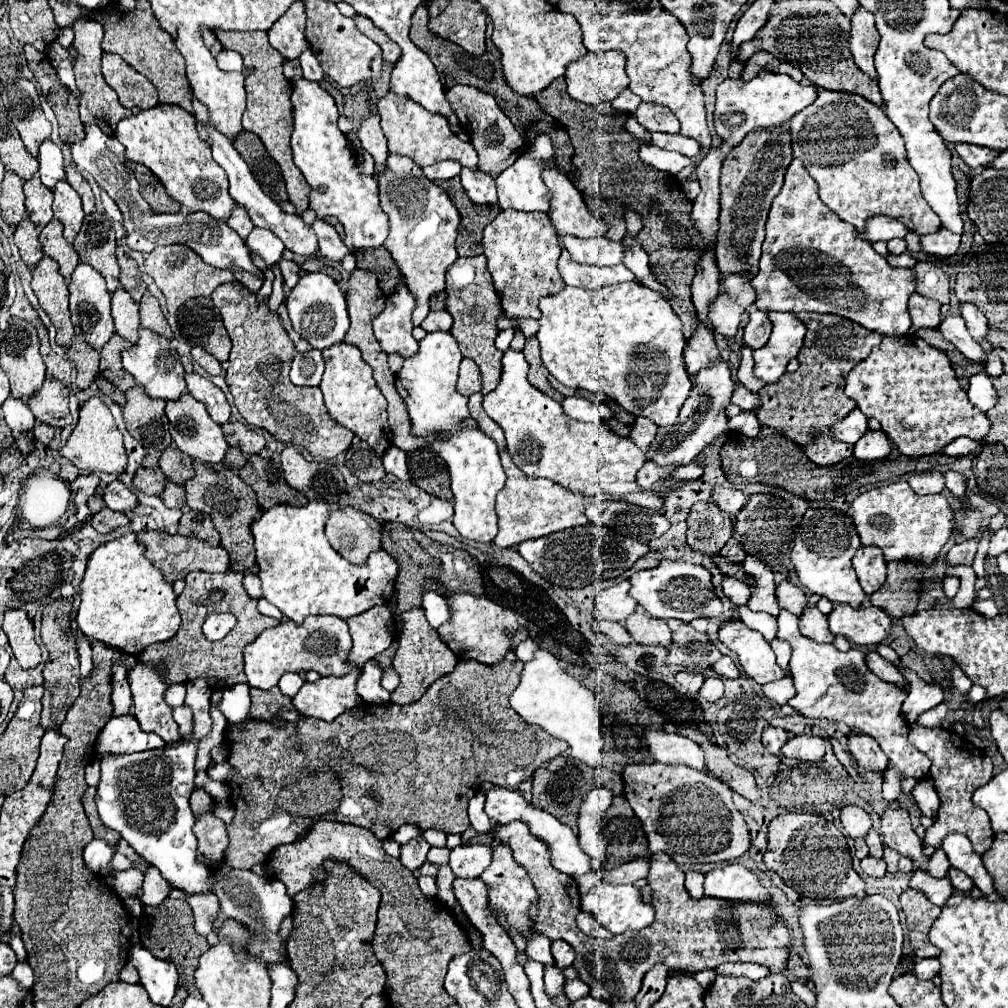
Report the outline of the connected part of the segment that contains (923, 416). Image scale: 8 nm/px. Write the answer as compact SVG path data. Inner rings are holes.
M919 336L883 338L883 342L849 372L845 394L857 402L867 418L881 422L887 438L895 442L905 456L939 454L959 436L979 442L991 426L987 414L969 402L947 354L929 346Z

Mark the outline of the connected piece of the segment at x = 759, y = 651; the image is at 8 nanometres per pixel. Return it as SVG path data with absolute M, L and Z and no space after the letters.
M729 620L719 630L719 642L739 656L739 662L747 676L757 684L767 684L785 678L787 672L777 666L775 654L763 634L747 628L741 620Z

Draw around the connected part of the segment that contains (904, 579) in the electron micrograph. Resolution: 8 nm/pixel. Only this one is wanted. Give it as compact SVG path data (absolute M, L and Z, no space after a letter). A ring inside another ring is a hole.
M889 562L887 564L887 580L879 592L871 594L871 604L877 608L883 608L893 620L901 620L903 616L913 614L919 604L919 592L913 592L915 590L915 580L911 580L913 574L915 574L915 564Z

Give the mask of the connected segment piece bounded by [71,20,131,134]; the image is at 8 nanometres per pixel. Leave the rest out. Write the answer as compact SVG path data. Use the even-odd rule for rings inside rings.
M77 20L71 28L75 30L73 48L77 50L77 58L75 58L75 78L77 78L77 88L79 88L81 94L83 94L83 100L81 100L81 106L79 106L81 120L83 120L85 126L87 126L87 124L97 124L103 132L113 134L117 122L123 120L123 118L129 118L129 116L131 116L131 110L121 106L121 102L117 100L117 92L105 82L105 78L103 78L103 74L101 74L101 56L103 56L101 40L103 40L103 26L101 26L99 22L95 22L95 20Z

